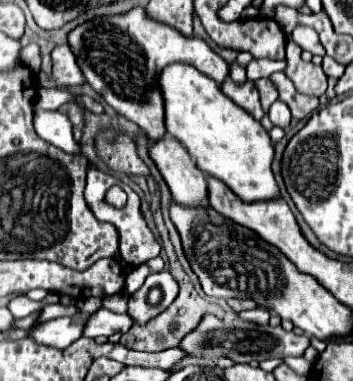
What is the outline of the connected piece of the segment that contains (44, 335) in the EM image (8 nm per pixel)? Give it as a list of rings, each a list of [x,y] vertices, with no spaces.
[[[87,298],[87,300],[79,300],[77,306],[81,308],[81,312],[71,318],[53,318],[53,320],[31,326],[27,330],[29,338],[39,344],[45,344],[45,346],[67,348],[71,342],[75,342],[81,336],[85,320],[101,308],[101,300]]]

